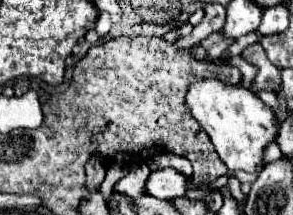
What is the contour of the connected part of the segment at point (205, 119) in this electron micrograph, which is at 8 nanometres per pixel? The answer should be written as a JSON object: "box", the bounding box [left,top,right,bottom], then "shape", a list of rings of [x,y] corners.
{"box":[186,78,276,172],"shape":[[[202,78],[190,84],[186,92],[186,106],[198,124],[210,136],[218,156],[228,170],[256,172],[262,164],[262,150],[276,136],[274,112],[254,92],[240,84],[226,84],[218,78]]]}

